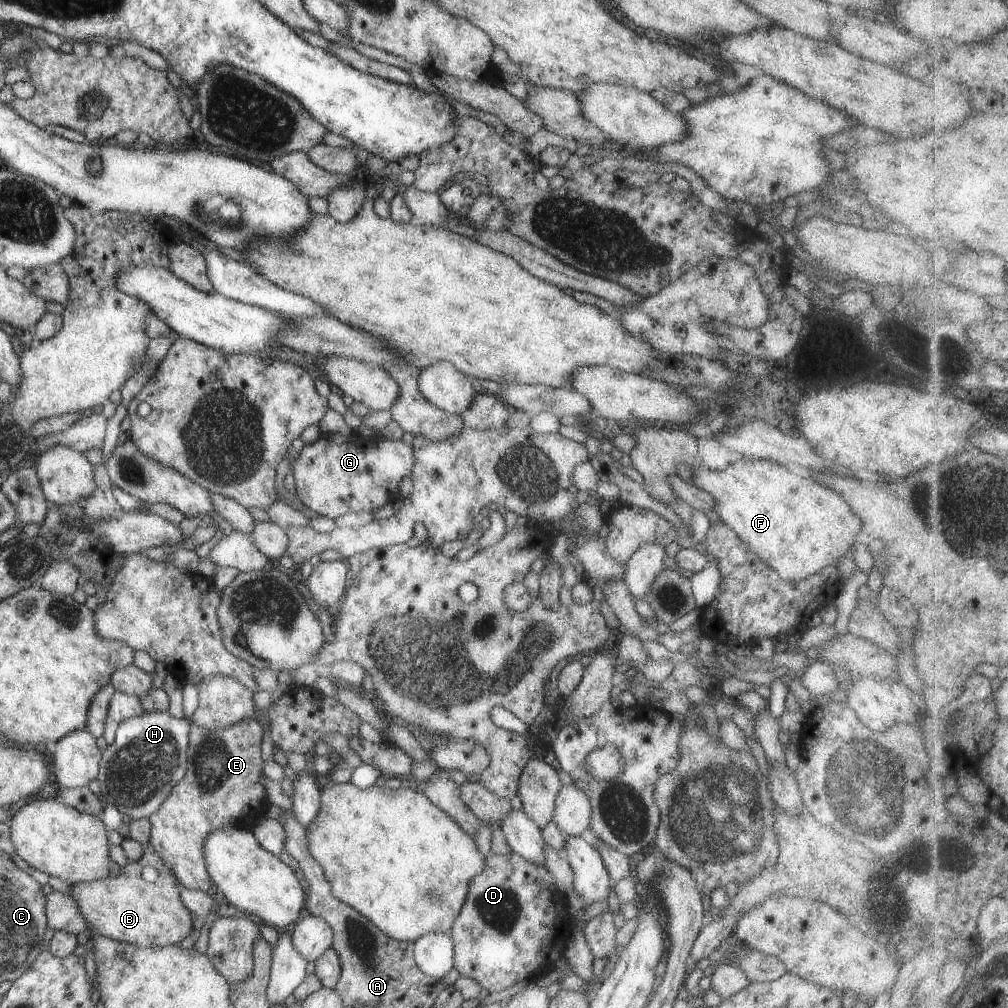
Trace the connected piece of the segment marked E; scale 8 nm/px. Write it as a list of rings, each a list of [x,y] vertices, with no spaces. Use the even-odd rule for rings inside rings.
[[[253,718],[238,720],[224,729],[204,729],[190,724],[188,730],[187,760],[184,775],[176,782],[172,791],[165,797],[159,808],[152,812],[147,820],[150,822],[148,842],[156,855],[170,866],[174,878],[185,888],[211,893],[214,891],[210,876],[202,859],[202,842],[213,829],[221,827],[252,827],[263,821],[261,813],[268,807],[264,786],[259,782],[261,770],[261,726]]]

